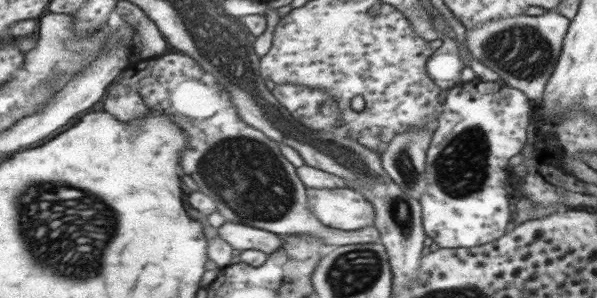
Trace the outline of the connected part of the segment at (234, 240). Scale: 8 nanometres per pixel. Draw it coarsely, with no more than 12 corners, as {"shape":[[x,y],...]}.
{"shape":[[229,220],[219,233],[235,249],[270,256],[283,235]]}

